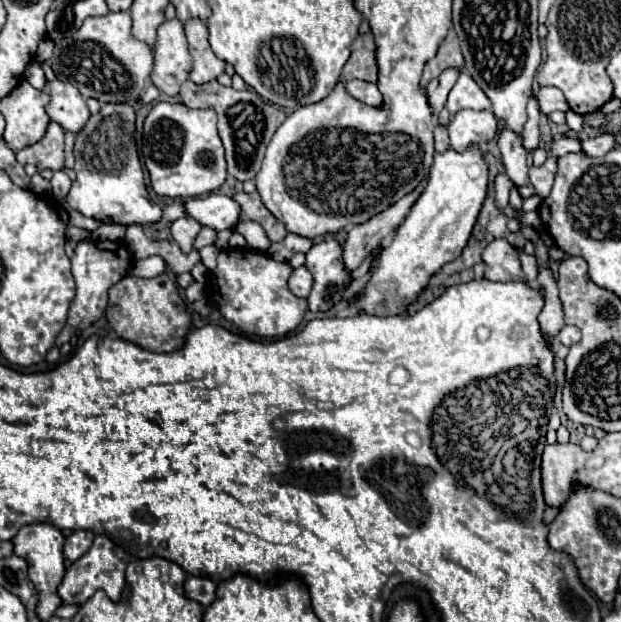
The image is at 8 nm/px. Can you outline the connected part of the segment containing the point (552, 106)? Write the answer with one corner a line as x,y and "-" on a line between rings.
540,87
536,97
540,103
540,111
546,115
550,115
556,109
568,111
568,103
564,103
564,95
560,95
560,91
556,91
556,87

